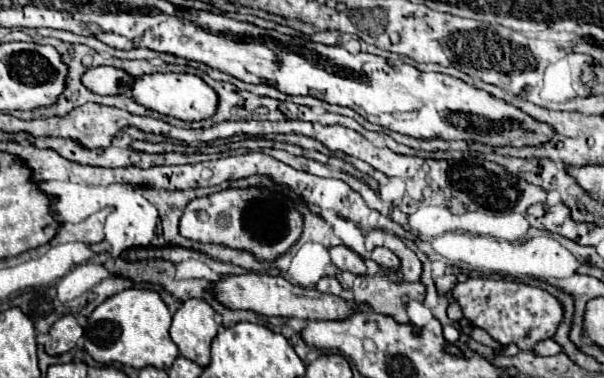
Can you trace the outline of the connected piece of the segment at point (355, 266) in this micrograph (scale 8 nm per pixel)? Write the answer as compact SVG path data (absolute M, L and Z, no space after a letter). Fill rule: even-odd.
M332 247L330 257L332 257L332 263L340 271L350 271L354 275L366 275L364 261L354 251L350 251L348 247Z

